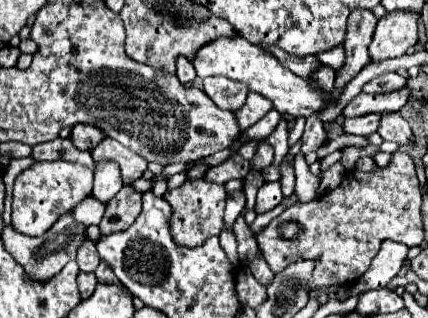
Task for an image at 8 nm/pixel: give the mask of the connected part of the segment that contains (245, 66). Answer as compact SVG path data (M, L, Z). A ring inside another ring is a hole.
M219 36L213 42L207 42L195 52L193 66L199 78L207 76L225 76L233 82L245 84L251 92L257 92L275 104L275 110L289 116L309 116L311 112L319 110L325 104L325 98L317 92L311 92L309 82L295 76L291 70L283 68L279 60L269 54L267 50L243 40L241 36Z

